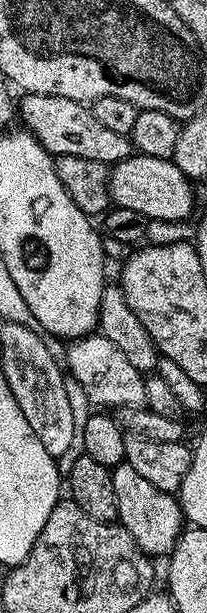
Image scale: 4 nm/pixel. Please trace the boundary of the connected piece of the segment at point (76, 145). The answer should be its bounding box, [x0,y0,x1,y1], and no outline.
[19,92,134,165]

